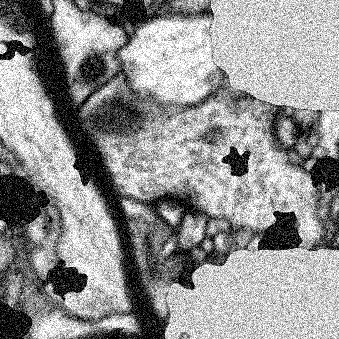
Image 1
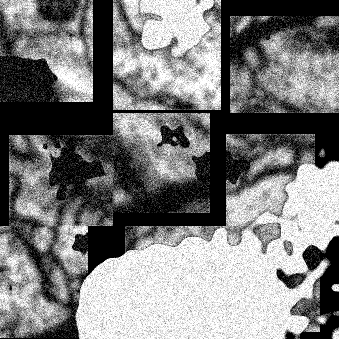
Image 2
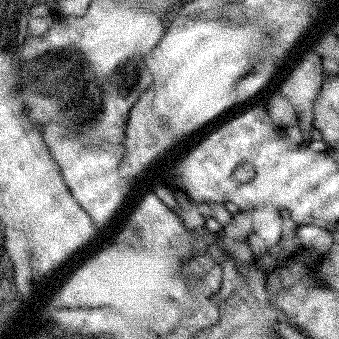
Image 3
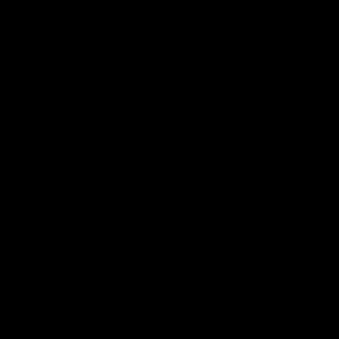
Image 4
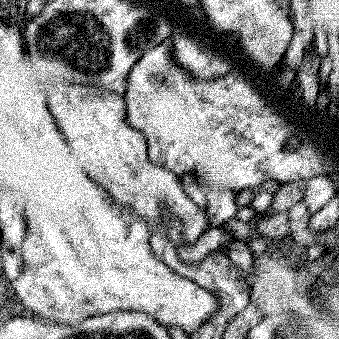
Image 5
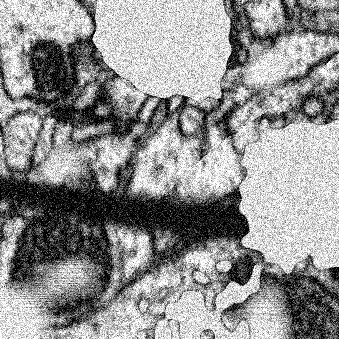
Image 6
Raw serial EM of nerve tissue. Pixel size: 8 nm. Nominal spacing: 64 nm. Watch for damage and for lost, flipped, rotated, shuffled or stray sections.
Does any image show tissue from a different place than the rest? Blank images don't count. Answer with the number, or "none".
6

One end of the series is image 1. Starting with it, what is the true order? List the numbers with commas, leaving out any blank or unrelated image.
1, 5, 3, 2

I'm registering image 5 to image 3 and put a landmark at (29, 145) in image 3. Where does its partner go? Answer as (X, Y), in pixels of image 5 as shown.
(34, 117)

